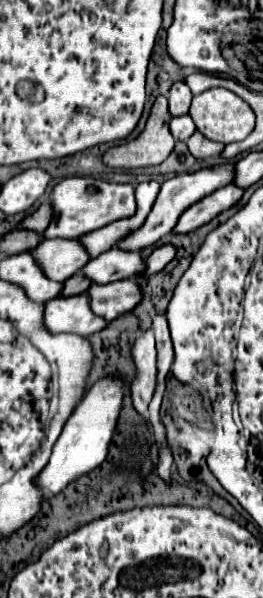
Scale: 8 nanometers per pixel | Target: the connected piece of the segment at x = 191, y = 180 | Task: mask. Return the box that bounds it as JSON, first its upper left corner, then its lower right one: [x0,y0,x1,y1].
[116,165,232,251]

